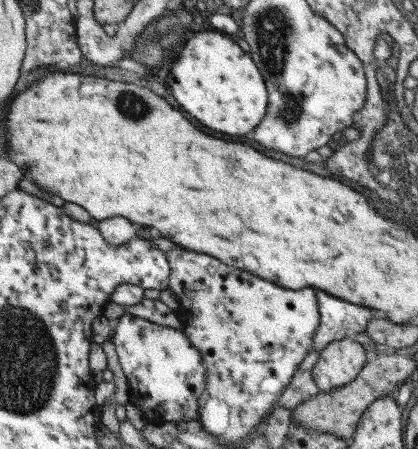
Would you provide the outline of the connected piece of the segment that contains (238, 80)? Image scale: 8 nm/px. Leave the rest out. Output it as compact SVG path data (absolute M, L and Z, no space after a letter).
M211 27L194 33L171 65L169 82L175 98L189 114L217 132L229 136L245 136L251 130L254 132L267 112L266 77L261 76L251 56L234 37Z

